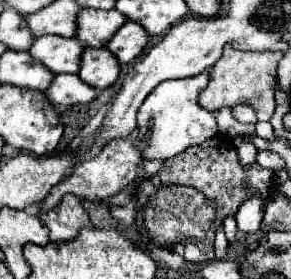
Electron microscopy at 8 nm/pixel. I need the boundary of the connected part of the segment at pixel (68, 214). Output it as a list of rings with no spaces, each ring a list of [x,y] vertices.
[[[66,195],[56,209],[48,213],[38,213],[38,217],[48,225],[52,243],[72,241],[82,229],[92,227],[88,213],[74,195]]]

